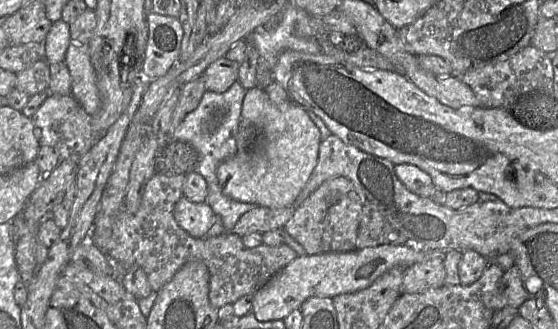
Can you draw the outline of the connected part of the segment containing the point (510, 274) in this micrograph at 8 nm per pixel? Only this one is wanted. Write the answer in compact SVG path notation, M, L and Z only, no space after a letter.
M513 265L503 272L496 292L490 299L490 309L493 312L508 306L518 309L528 298L520 271Z

